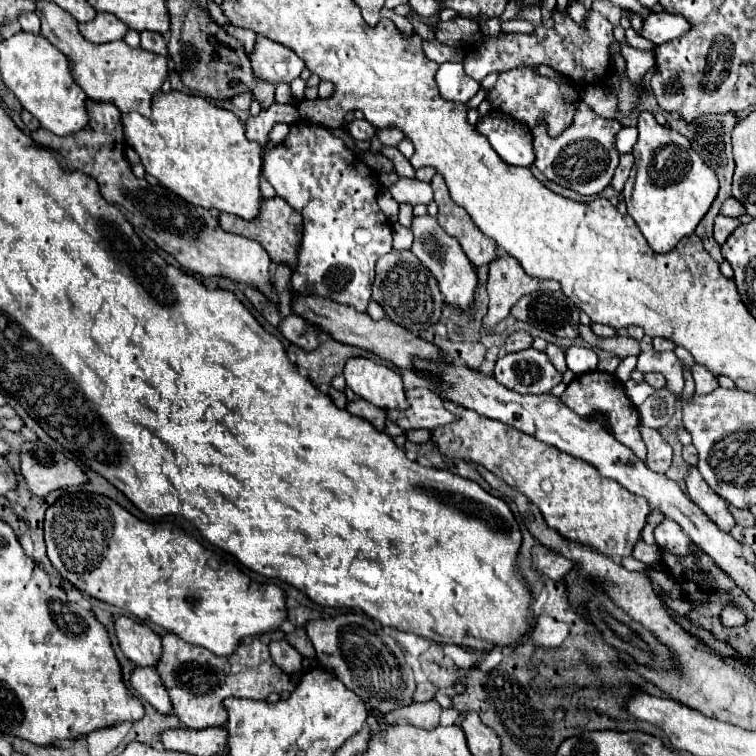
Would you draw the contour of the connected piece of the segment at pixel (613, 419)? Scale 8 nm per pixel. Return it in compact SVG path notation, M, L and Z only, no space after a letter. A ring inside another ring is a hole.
M592 371L592 373L584 373L584 375L578 375L568 387L566 391L562 393L560 397L574 413L578 413L580 417L590 417L590 415L606 415L608 417L608 423L610 423L610 431L612 435L616 437L616 441L620 441L622 445L630 447L636 457L640 461L646 461L646 445L640 437L640 431L638 431L638 413L632 405L632 401L626 397L626 391L624 391L624 385L622 381L618 381L616 375L608 375L608 373L602 373L602 371Z

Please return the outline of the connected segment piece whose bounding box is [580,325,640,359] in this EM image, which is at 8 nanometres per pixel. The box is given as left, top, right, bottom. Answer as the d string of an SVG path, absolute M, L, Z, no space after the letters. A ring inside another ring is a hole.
M580 325L580 337L590 347L610 351L610 353L614 353L620 359L624 359L628 355L638 355L640 353L640 345L632 337L620 337L620 335L616 335L616 337L610 337L610 339L602 339L602 337L596 337L592 333L592 329L590 327L584 327L584 325Z

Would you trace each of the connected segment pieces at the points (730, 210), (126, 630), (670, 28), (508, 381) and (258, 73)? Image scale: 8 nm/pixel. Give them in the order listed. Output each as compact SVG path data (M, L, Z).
M730 197L730 199L724 201L720 213L722 213L722 215L730 215L730 217L740 217L740 215L746 213L746 209L744 209L744 207L734 199L734 197Z
M122 615L116 617L116 635L128 659L140 667L156 667L156 661L162 653L162 641L158 633L154 633L148 625Z
M650 13L644 19L644 25L640 29L640 35L650 39L654 45L672 41L688 31L688 21L680 15L670 15L670 13Z
M526 349L516 353L506 353L496 361L494 377L500 385L518 391L542 395L562 381L562 375L554 369L544 351Z
M258 37L256 49L250 55L250 63L254 77L272 85L292 83L306 69L304 59L300 59L292 49L276 41L268 41L266 37Z

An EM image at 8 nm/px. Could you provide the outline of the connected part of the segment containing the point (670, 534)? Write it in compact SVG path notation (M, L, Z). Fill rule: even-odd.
M665 518L660 527L654 529L654 537L656 537L656 545L660 549L666 549L668 553L676 555L676 557L686 557L686 555L694 555L694 543L688 541L686 533L680 529L680 525Z

